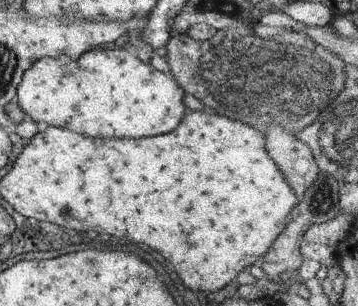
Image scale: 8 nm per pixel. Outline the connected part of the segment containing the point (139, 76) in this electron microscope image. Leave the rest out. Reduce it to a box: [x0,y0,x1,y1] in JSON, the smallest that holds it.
[16,44,188,138]

